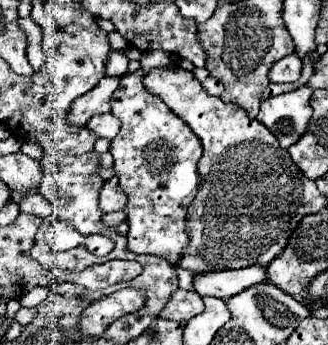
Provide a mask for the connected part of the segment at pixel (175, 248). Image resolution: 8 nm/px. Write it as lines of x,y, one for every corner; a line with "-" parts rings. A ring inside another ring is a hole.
141,71
125,73
119,81
119,87
111,99
111,113
121,119
121,131
115,139
111,139
109,153
115,159
115,175
119,179
121,189
127,193
127,249
133,253
147,253
167,259
169,263
177,263
181,257
181,251
189,245
189,233
185,227
185,213
191,201
197,195
199,187
199,173
197,173
197,161
201,159
201,143
195,139
195,133
183,119
173,115
169,107
157,99
155,95
147,93
141,87

